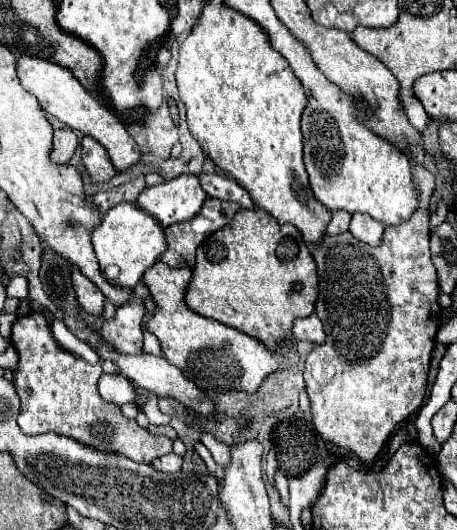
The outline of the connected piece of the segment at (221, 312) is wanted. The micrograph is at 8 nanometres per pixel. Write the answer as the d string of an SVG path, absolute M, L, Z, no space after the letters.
M263 208L239 210L227 226L209 234L205 242L201 242L201 246L197 248L197 262L191 272L191 282L185 292L185 304L193 312L253 336L255 340L263 342L271 352L275 352L279 344L293 336L291 328L295 318L305 318L313 314L315 300L317 268L307 244L301 240L301 234L295 226L279 224Z

